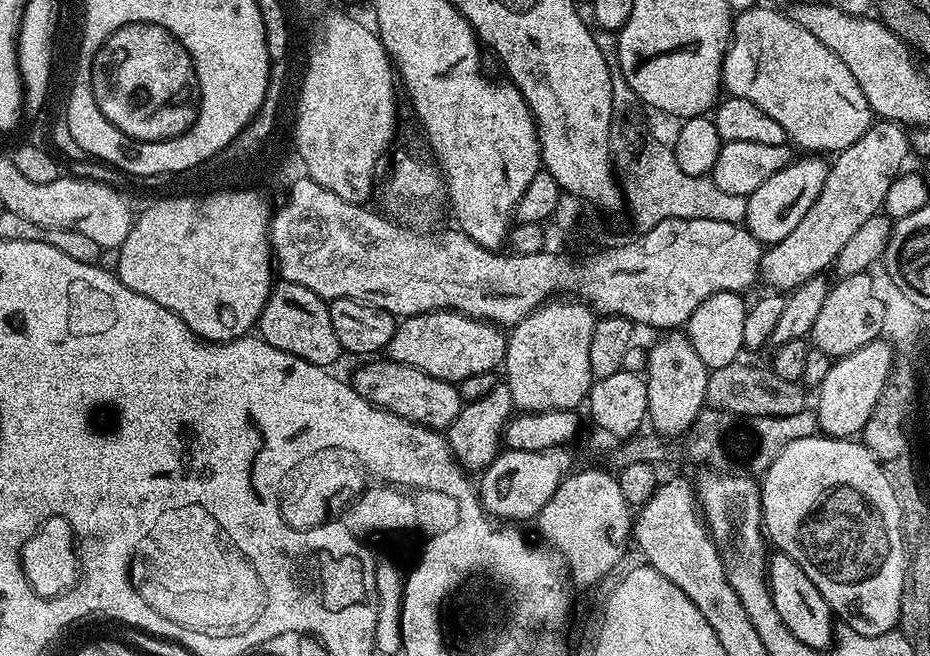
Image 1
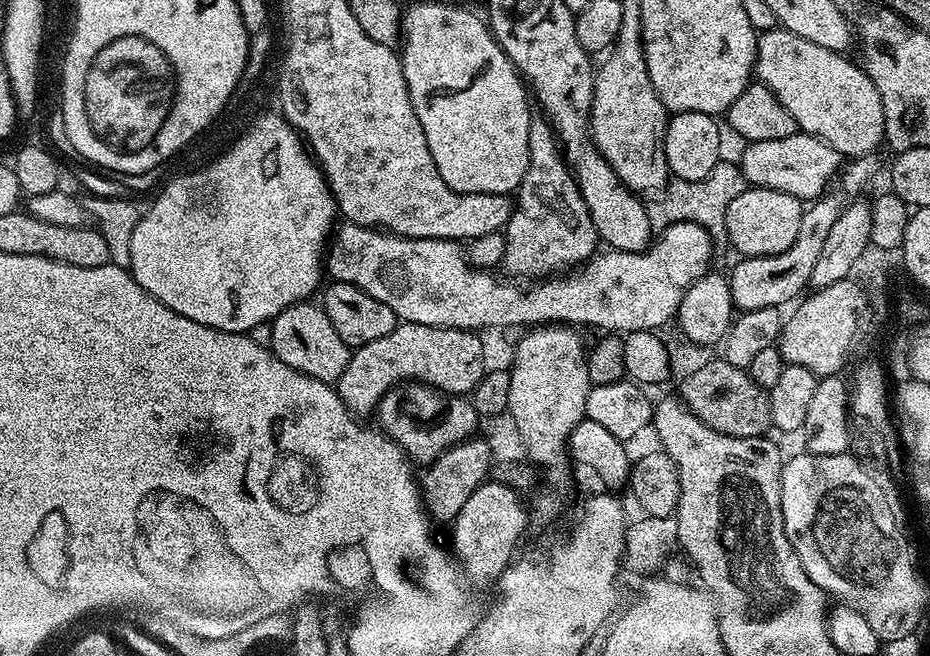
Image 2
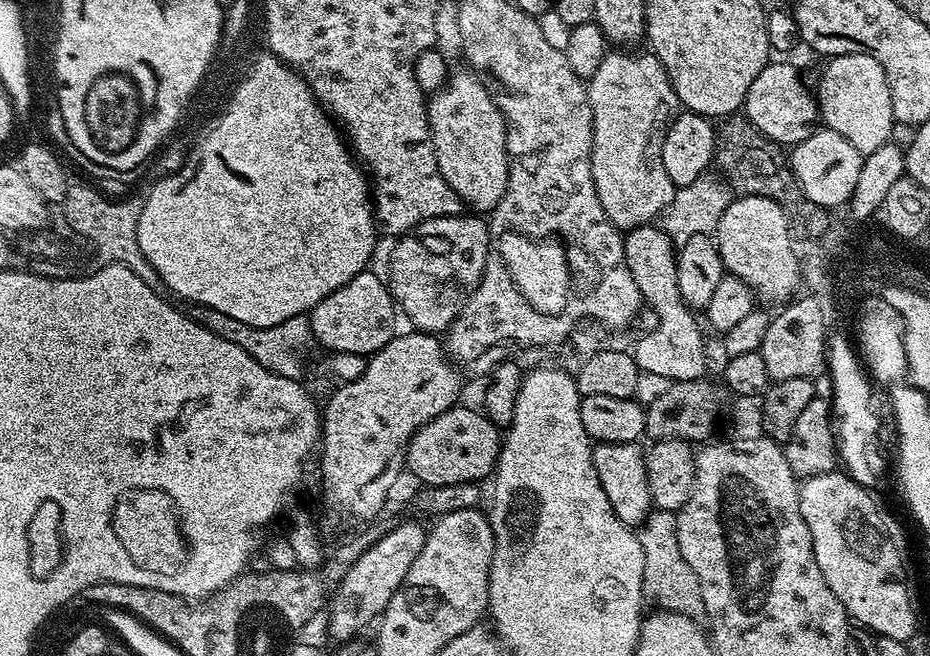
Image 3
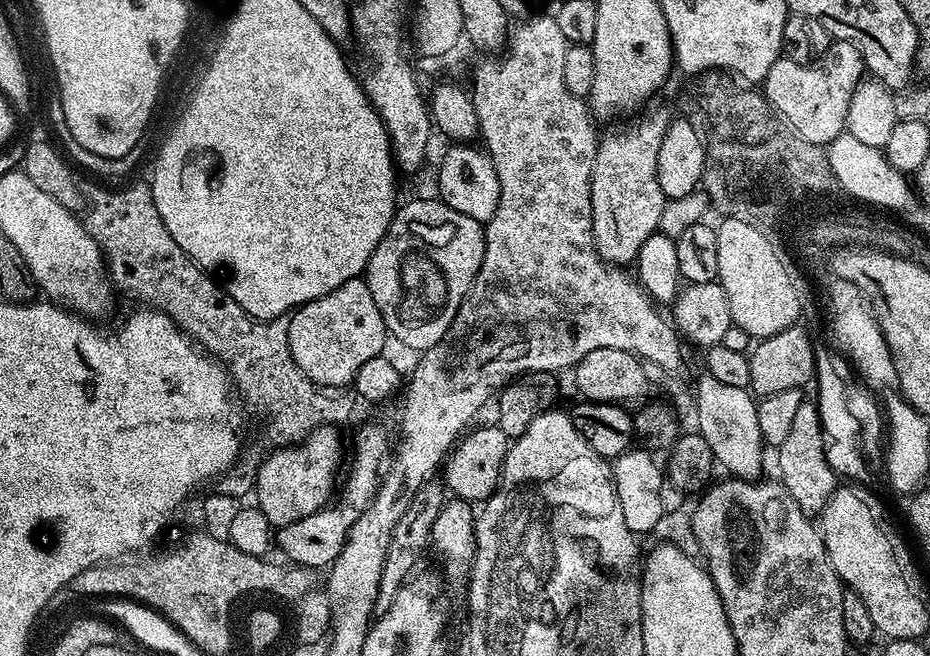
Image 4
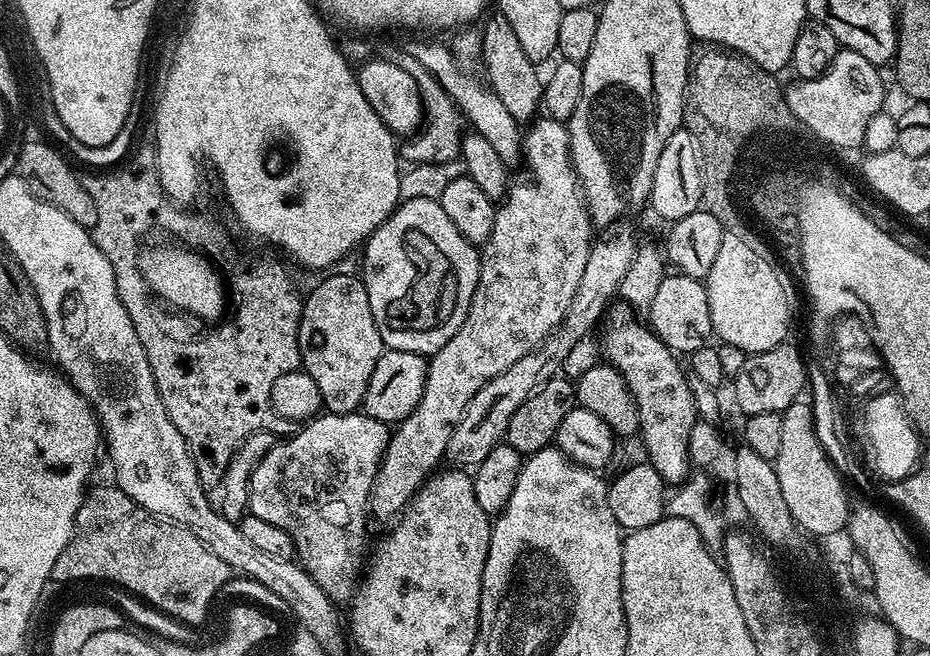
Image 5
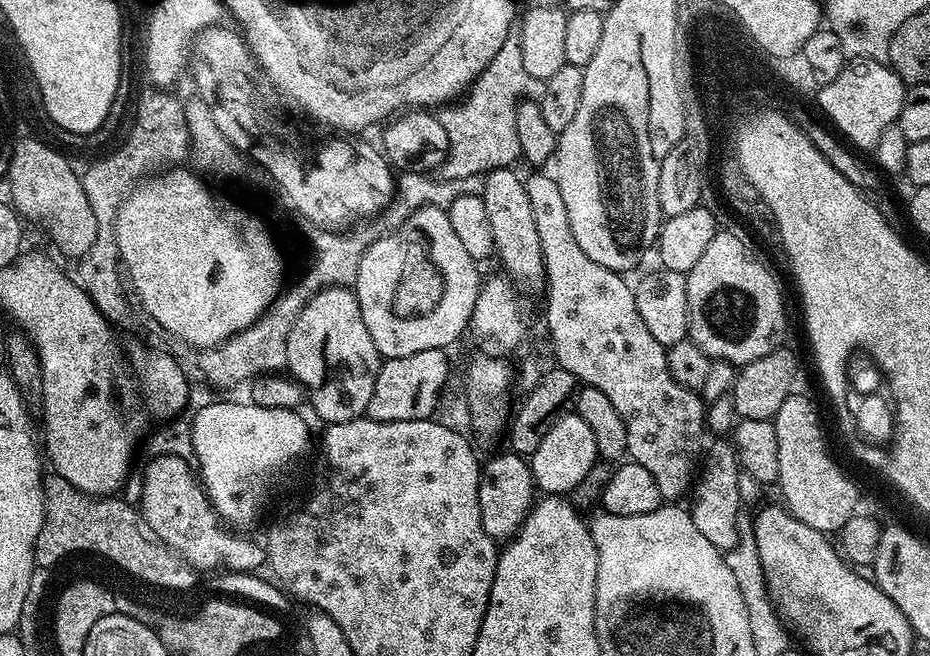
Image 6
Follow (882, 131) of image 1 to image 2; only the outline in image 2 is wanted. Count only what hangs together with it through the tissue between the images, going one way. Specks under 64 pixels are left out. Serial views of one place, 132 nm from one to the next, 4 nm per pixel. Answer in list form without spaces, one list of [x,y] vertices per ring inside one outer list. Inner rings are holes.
[[[876,154],[858,156],[849,159],[841,167],[834,181],[835,187],[840,187],[840,192],[829,191],[805,207],[794,246],[790,246],[782,254],[745,256],[737,259],[737,264],[733,266],[732,272],[727,273],[727,277],[732,303],[740,312],[762,310],[762,306],[780,308],[787,300],[795,301],[808,288],[808,279],[814,270],[814,262],[818,262],[818,253],[826,243],[826,237],[830,235],[834,222],[838,222],[838,214],[842,214],[842,210],[849,202],[865,195],[864,187],[875,178],[876,171],[880,168],[878,157]]]

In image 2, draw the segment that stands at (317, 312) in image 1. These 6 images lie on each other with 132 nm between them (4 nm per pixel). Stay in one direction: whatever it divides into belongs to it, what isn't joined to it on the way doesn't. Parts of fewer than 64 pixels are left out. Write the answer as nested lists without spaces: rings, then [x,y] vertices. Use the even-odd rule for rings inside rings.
[[[312,303],[295,304],[282,310],[282,314],[275,316],[270,322],[272,333],[269,334],[267,343],[275,356],[282,362],[286,362],[286,366],[290,366],[323,384],[335,385],[336,380],[342,378],[342,370],[346,370],[346,362],[350,362],[353,349],[349,348],[346,342],[342,342],[342,338],[338,338],[338,330],[334,330],[334,322],[330,322],[330,318],[324,315],[323,307],[319,303]]]

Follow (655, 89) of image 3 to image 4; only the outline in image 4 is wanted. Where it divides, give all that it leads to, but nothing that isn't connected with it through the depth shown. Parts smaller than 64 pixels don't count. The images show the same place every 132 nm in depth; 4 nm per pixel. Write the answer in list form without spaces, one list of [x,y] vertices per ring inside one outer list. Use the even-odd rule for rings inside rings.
[[[662,106],[652,109],[646,116],[640,116],[629,124],[612,128],[599,137],[596,145],[596,161],[592,167],[590,182],[590,202],[592,203],[592,242],[598,254],[609,264],[628,266],[635,261],[642,242],[650,238],[659,229],[659,219],[666,203],[662,186],[658,186],[658,150],[666,134],[672,114]]]

